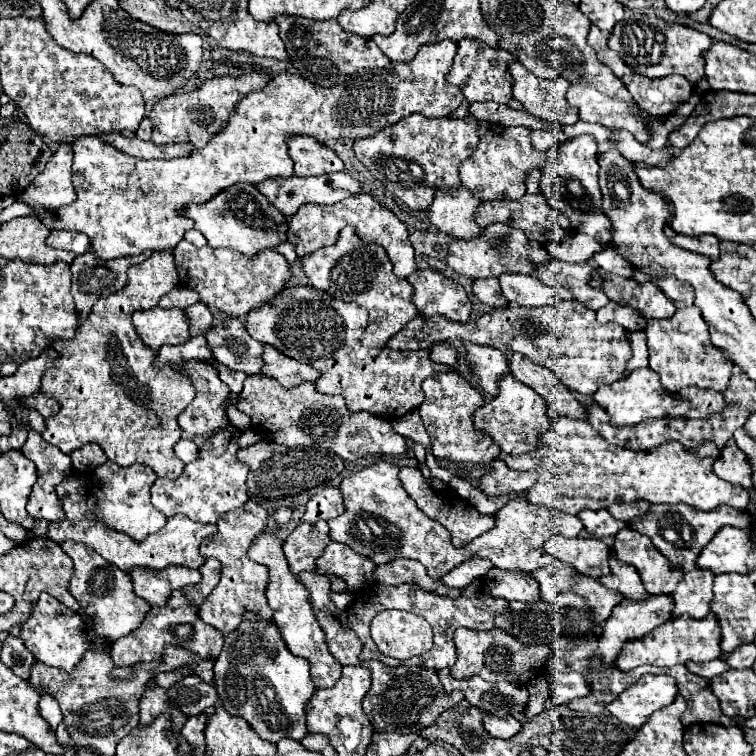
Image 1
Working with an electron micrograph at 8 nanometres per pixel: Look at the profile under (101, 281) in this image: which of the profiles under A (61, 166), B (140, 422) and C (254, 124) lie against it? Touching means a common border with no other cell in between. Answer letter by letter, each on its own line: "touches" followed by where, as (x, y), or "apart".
A: apart
B: touches (117, 290)
C: touches (117, 257)

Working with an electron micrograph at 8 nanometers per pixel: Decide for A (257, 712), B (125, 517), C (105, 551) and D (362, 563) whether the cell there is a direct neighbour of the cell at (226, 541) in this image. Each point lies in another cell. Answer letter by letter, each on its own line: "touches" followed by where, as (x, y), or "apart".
A: touches (235, 628)
B: apart
C: touches (203, 540)
D: apart

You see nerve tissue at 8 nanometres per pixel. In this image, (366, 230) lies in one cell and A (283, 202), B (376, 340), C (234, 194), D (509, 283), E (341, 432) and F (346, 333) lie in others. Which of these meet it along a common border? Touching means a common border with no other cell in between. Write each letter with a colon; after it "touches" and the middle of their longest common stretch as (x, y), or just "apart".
A: touches (323, 204)
B: touches (364, 244)
C: touches (287, 229)
D: apart
E: apart
F: apart

